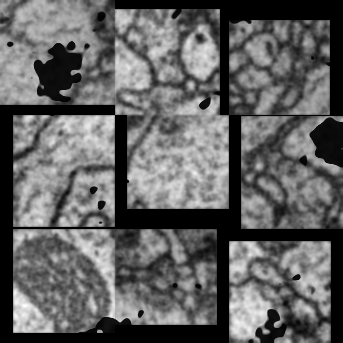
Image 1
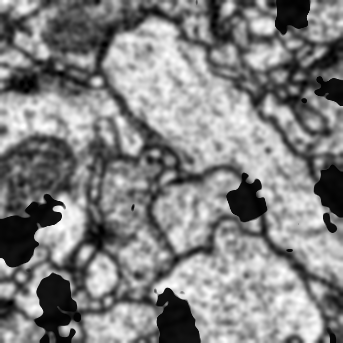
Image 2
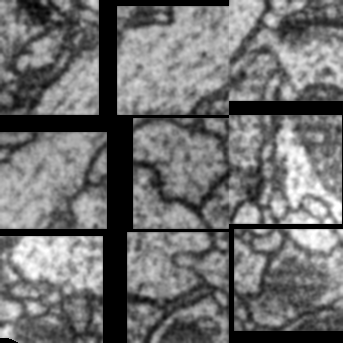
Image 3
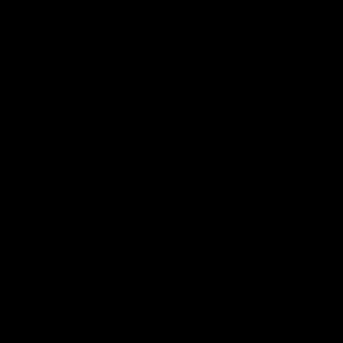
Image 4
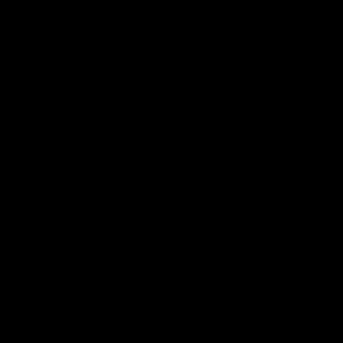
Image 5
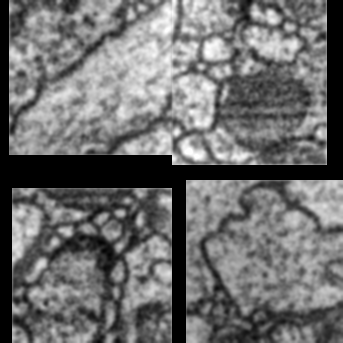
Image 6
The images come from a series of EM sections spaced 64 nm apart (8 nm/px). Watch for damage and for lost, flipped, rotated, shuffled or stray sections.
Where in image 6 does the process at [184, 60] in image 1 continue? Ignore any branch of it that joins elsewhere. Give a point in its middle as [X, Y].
[214, 50]

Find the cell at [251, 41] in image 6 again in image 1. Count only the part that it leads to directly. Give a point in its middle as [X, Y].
[251, 318]

